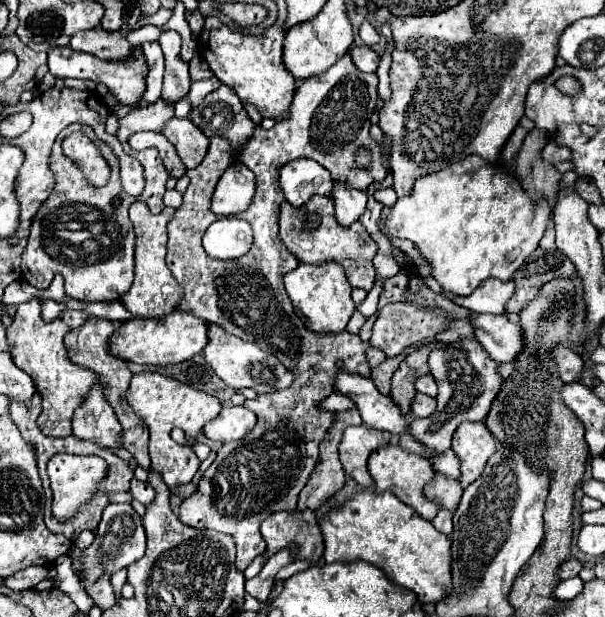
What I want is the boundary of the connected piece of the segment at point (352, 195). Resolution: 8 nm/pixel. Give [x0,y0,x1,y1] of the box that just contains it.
[334,184,368,226]

